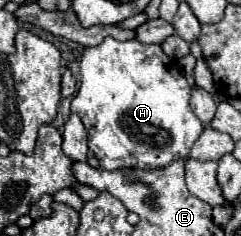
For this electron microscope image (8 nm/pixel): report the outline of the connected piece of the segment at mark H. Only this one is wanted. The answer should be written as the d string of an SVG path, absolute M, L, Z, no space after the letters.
M107 36L99 46L85 48L81 58L81 88L71 102L71 112L79 114L89 136L89 148L95 152L99 164L107 170L117 168L157 168L157 162L139 160L139 154L159 156L169 152L167 162L175 158L187 158L191 144L201 136L203 124L191 112L189 106L191 86L183 72L179 70L177 60L165 56L161 46L141 44L139 40L119 42Z

